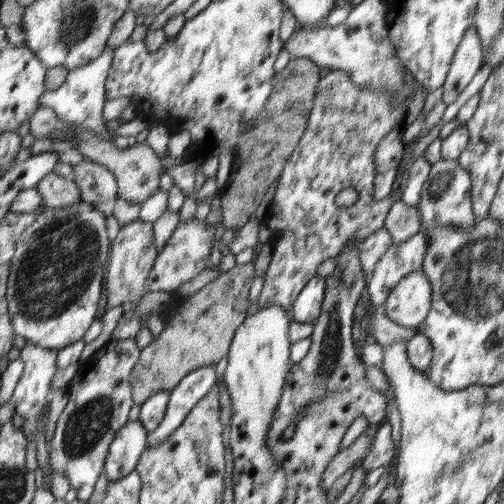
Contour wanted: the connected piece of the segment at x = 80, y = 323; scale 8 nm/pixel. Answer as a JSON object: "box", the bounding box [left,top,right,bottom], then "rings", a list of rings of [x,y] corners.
{"box":[7,201,111,352],"rings":[[[84,201],[73,202],[67,207],[45,207],[20,237],[7,278],[7,305],[15,334],[57,352],[82,339],[88,326],[98,316],[96,310],[102,294],[106,262],[109,262],[108,252],[111,252],[111,247],[106,238],[102,211],[94,209],[94,212],[84,214]]]}

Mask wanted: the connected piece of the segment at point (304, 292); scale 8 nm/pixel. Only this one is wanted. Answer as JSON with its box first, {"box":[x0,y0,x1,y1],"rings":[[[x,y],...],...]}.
{"box":[290,275,325,322],"rings":[[[314,275],[300,291],[290,308],[292,320],[296,322],[313,322],[320,314],[324,300],[325,276]]]}

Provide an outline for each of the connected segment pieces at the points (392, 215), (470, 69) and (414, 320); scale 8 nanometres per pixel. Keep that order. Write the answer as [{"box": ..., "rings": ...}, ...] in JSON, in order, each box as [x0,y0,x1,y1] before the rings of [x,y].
[{"box":[383,200,421,244],"rings":[[[400,200],[394,201],[384,219],[383,228],[390,232],[391,242],[398,244],[421,230],[421,216],[415,206],[408,206]]]},{"box":[442,23,483,105],"rings":[[[475,23],[466,30],[464,38],[460,41],[454,58],[450,63],[450,68],[443,84],[442,101],[450,105],[456,101],[458,96],[472,77],[483,64],[483,50],[480,46],[480,39]]]},{"box":[382,270,431,328],"rings":[[[421,270],[411,272],[393,287],[382,312],[400,326],[417,328],[430,310],[431,294],[428,277]]]}]

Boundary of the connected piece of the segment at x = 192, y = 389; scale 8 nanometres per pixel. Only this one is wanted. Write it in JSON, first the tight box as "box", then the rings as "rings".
{"box":[148,364,219,447],"rings":[[[214,364],[203,365],[202,368],[197,368],[184,376],[169,393],[164,418],[152,432],[148,433],[148,447],[155,447],[164,442],[182,424],[191,408],[219,384],[219,381]]]}

